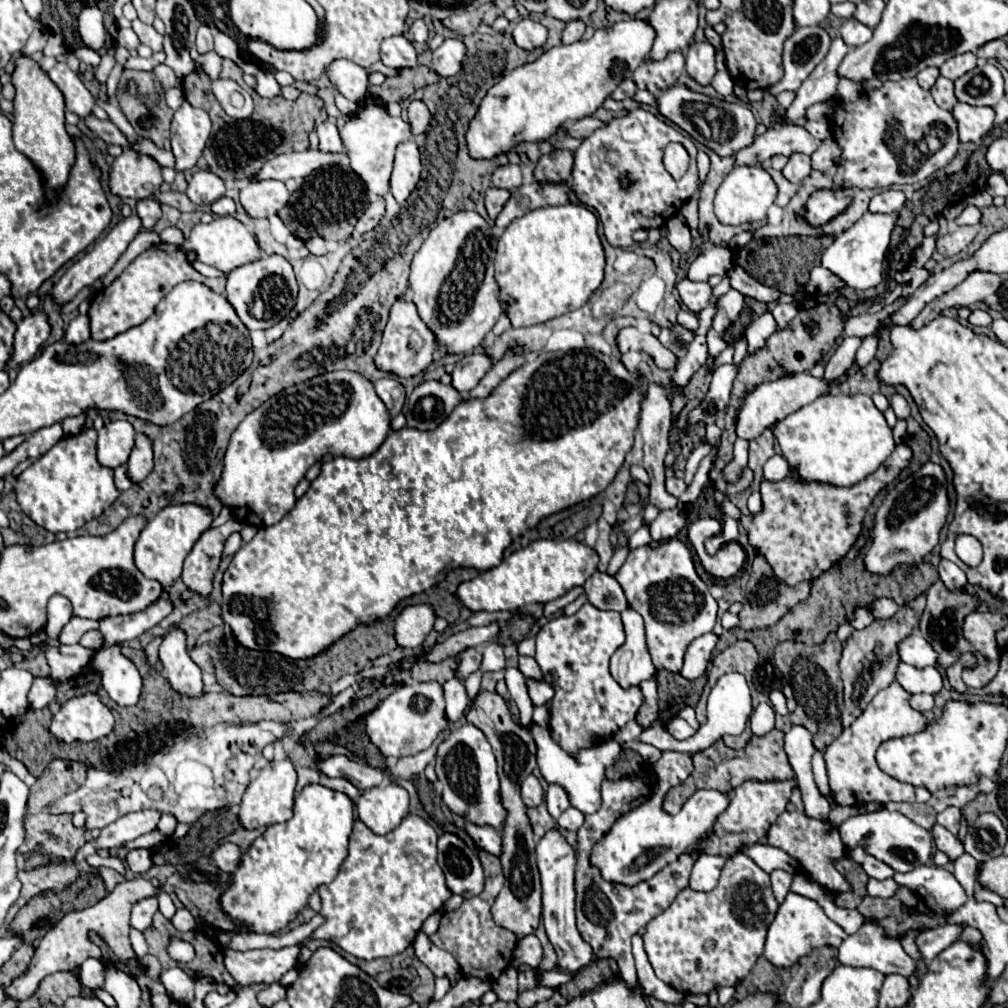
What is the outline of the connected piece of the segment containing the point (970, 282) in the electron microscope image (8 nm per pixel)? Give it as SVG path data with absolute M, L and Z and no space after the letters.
M976 271L972 273L964 283L956 285L952 291L944 293L942 297L936 297L934 301L930 301L916 319L910 321L912 329L920 329L924 325L928 325L932 319L936 319L944 309L950 307L970 307L972 303L984 301L988 295L996 293L1000 287L1000 275L994 273L982 273Z

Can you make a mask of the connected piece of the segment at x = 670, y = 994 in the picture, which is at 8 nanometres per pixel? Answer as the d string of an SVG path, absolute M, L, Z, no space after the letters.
M634 935L632 937L632 955L636 959L636 971L638 971L638 981L644 989L644 993L648 997L654 997L654 999L660 999L664 1003L672 1003L672 1005L680 1005L682 1003L682 993L678 993L676 989L672 989L670 985L666 985L664 981L660 981L656 975L654 975L654 969L646 957L646 951L644 951L644 945L642 945L642 937L640 935Z

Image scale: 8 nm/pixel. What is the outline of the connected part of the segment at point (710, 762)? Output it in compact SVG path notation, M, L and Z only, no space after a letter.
M772 729L764 737L752 735L744 748L734 750L728 748L722 739L704 751L694 753L692 762L702 762L702 775L692 773L692 787L696 789L716 789L724 795L728 795L732 789L742 785L744 781L786 781L794 779L794 771L788 763L788 757L784 753L784 733L778 729Z

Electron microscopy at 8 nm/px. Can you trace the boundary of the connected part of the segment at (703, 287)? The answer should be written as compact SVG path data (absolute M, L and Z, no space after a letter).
M688 277L676 283L676 289L680 293L682 303L692 311L692 313L700 313L712 297L712 289L708 283L702 281L690 281Z

